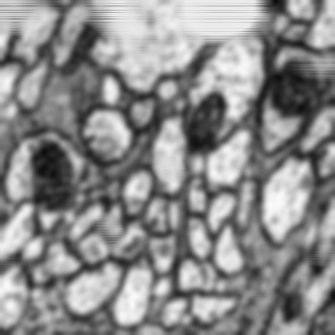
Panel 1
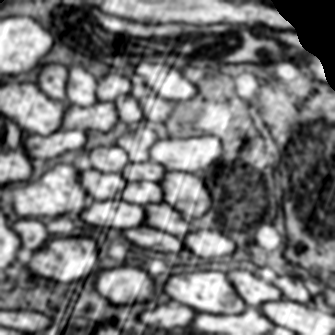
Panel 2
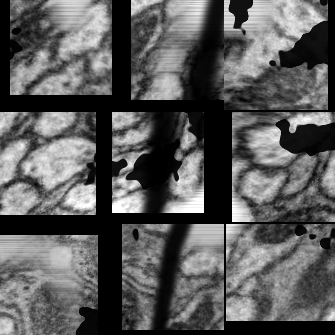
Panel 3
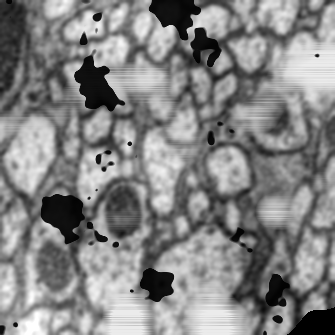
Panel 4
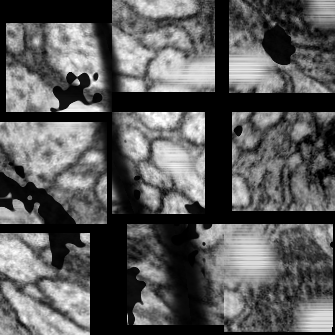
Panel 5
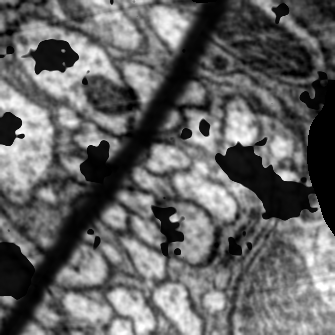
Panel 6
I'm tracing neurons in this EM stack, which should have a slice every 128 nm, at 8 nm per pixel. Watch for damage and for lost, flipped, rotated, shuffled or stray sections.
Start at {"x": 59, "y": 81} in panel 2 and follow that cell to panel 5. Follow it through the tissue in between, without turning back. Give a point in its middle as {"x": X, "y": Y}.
{"x": 164, "y": 37}

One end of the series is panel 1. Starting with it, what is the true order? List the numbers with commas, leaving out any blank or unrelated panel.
1, 4, 6, 5, 3, 2

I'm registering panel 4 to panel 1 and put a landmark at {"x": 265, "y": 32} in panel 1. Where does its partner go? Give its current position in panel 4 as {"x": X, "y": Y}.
{"x": 96, "y": 296}

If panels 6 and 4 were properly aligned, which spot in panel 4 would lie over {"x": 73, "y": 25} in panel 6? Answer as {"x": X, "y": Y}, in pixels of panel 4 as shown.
{"x": 70, "y": 288}

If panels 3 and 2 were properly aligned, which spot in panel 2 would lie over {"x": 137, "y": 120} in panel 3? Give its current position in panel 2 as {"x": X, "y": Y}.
{"x": 143, "y": 266}

